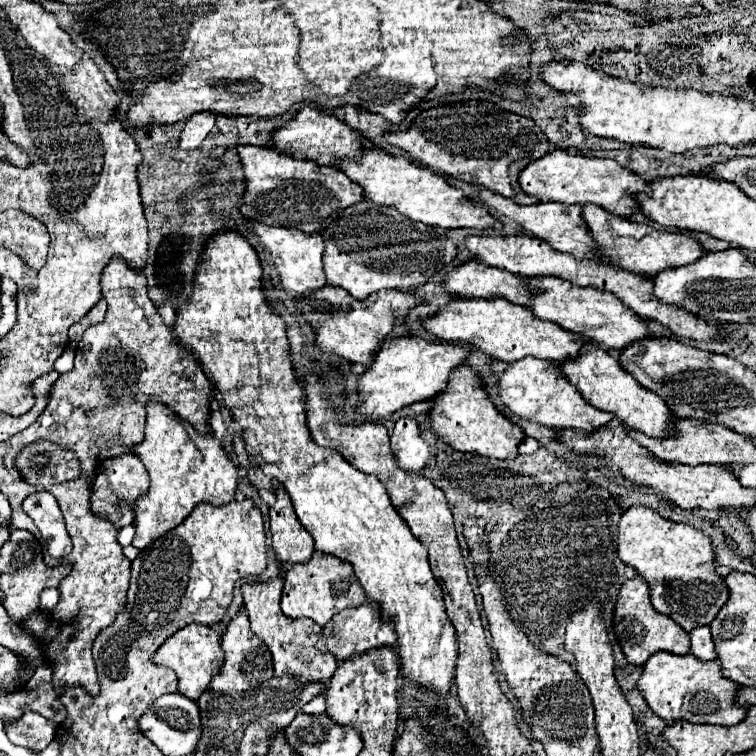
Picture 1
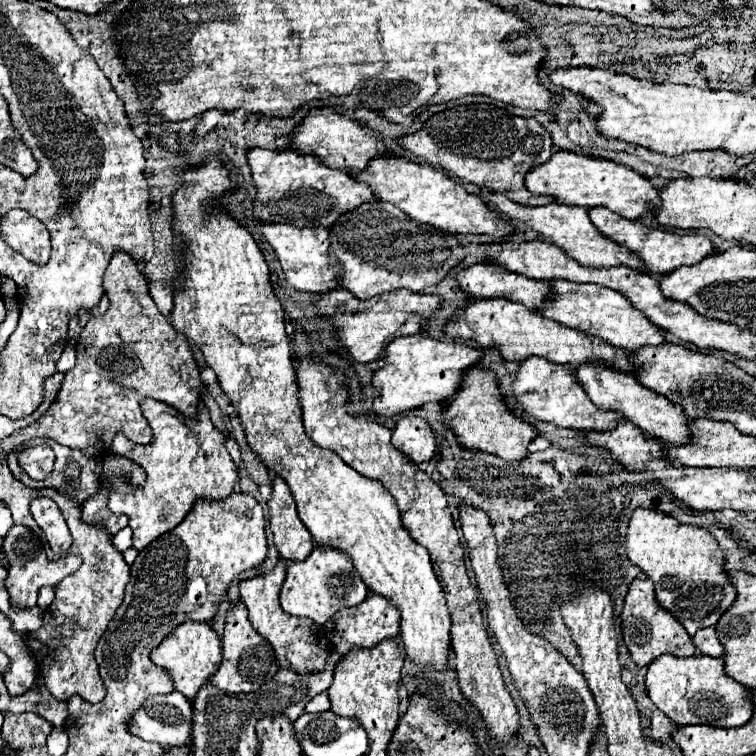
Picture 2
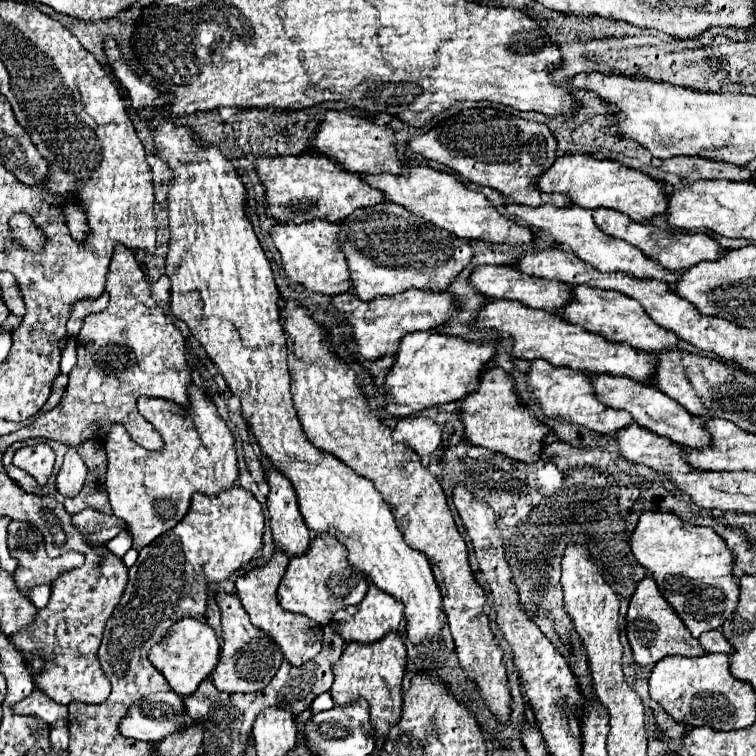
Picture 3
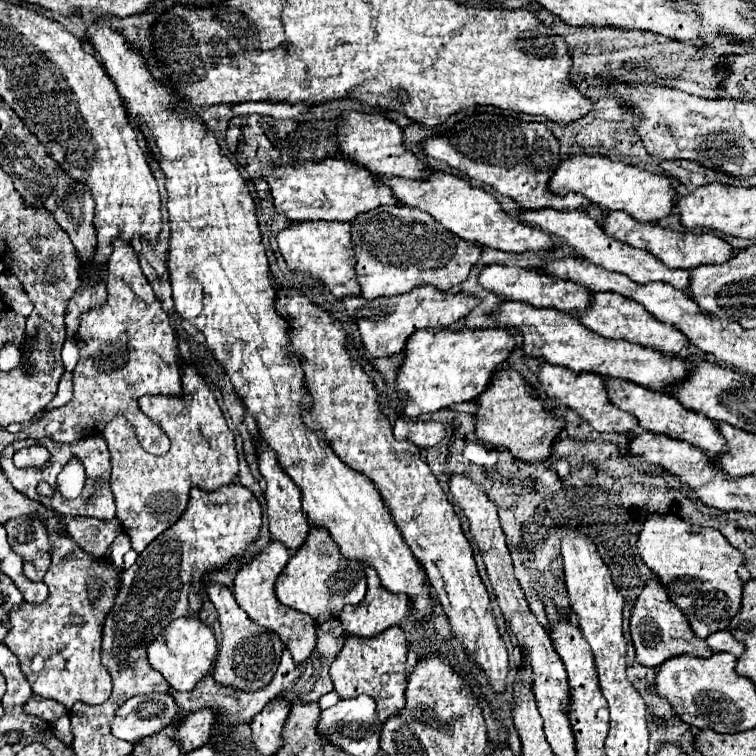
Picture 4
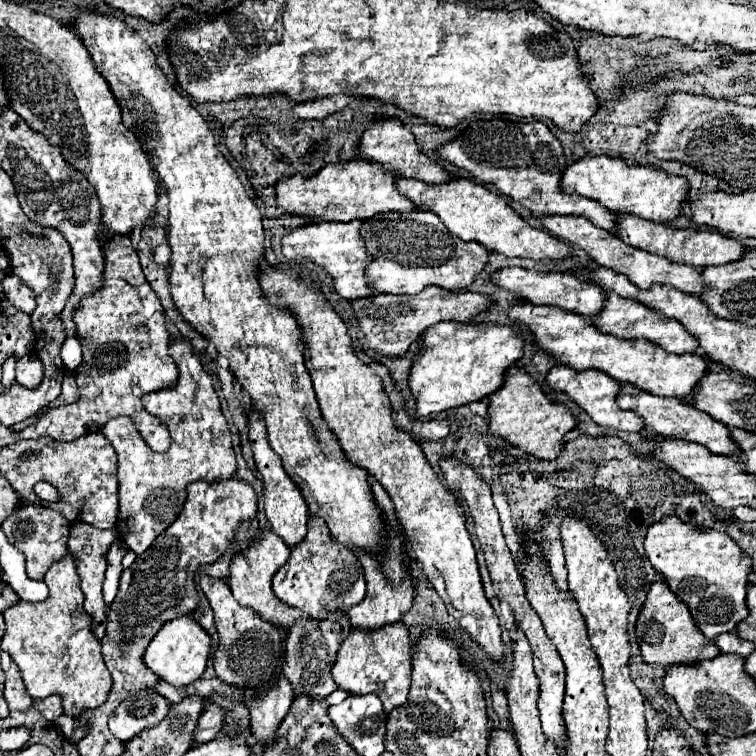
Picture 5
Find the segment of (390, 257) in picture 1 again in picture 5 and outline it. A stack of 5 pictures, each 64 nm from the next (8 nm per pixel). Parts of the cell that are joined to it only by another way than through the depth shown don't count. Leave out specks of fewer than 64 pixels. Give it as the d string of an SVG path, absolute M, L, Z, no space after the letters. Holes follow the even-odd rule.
M426 210L376 214L362 220L360 232L370 256L370 264L366 266L370 298L378 294L416 294L430 284L444 290L468 288L490 254L476 242L464 242L452 236L440 218Z

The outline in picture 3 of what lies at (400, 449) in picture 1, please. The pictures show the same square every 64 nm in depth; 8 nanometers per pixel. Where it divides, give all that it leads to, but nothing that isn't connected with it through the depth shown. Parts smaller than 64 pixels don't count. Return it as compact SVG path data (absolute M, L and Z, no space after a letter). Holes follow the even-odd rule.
M424 416L400 418L394 430L394 442L410 446L420 458L426 458L440 444L440 428Z

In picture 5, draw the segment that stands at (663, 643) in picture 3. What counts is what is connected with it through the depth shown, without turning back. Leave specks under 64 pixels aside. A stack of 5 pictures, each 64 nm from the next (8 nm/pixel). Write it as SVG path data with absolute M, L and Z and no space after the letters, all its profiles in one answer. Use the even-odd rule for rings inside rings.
M658 580L650 586L648 596L640 608L640 614L636 620L636 640L638 640L644 662L650 666L662 666L662 668L668 668L678 662L710 660L710 658L718 656L718 652L720 652L712 644L712 640L708 640L700 634L688 608L668 590L668 586L662 580Z

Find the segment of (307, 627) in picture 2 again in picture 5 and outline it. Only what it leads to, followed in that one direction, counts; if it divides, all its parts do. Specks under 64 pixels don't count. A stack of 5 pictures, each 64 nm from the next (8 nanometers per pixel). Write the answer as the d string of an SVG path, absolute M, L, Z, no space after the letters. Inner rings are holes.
M266 530L262 540L252 544L248 550L244 550L240 556L236 556L230 564L230 578L228 578L228 584L230 584L230 590L236 598L236 602L244 608L252 608L264 622L284 630L284 632L290 632L290 628L302 620L302 618L308 618L306 612L300 612L284 602L280 602L272 590L272 578L274 574L280 570L280 566L286 564L290 556L290 548L284 544L284 540L280 536L276 536L274 532Z

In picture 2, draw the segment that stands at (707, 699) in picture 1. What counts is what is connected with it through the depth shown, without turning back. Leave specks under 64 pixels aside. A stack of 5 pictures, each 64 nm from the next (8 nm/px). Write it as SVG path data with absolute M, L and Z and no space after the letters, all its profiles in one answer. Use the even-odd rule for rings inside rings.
M662 654L650 662L644 684L648 698L656 704L656 708L678 726L710 724L720 728L736 728L744 726L752 716L754 704L748 700L748 688L724 674L722 658L708 658L700 654L680 658Z

